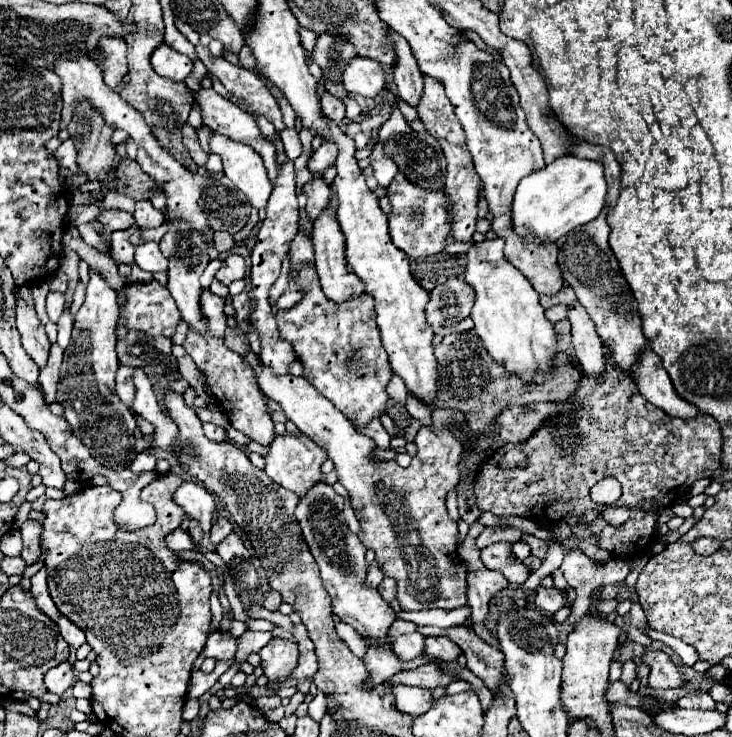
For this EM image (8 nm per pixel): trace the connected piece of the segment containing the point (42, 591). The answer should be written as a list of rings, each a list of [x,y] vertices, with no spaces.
[[[41,568],[33,578],[31,578],[31,596],[35,598],[35,604],[37,604],[37,608],[43,612],[43,614],[47,614],[47,616],[51,616],[51,620],[59,620],[59,610],[55,608],[55,604],[53,604],[53,600],[51,600],[51,596],[49,596],[49,590],[47,590],[47,572],[45,572],[45,568]]]

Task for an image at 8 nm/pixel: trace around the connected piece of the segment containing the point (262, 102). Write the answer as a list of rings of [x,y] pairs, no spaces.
[[[197,44],[195,50],[197,50],[197,56],[201,58],[201,62],[207,66],[207,70],[215,78],[219,78],[223,82],[223,86],[235,98],[239,98],[241,102],[249,104],[257,116],[265,116],[275,126],[285,126],[281,110],[279,110],[275,98],[263,86],[263,82],[257,78],[257,74],[253,70],[245,70],[245,68],[233,66],[227,60],[213,56],[209,52],[209,48],[203,46],[203,44]]]

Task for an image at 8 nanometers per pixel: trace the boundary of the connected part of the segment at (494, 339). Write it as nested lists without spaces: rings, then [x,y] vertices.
[[[503,238],[483,240],[475,242],[467,252],[465,282],[475,292],[471,318],[489,356],[501,362],[507,372],[517,374],[523,382],[533,382],[537,372],[551,372],[557,352],[555,330],[545,318],[539,294],[533,290],[531,282],[505,260],[503,244]]]

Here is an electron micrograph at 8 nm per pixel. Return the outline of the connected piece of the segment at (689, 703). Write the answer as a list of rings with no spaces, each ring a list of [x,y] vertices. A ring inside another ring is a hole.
[[[697,692],[697,694],[687,694],[677,702],[679,708],[697,708],[697,710],[715,710],[715,700],[707,692]]]

